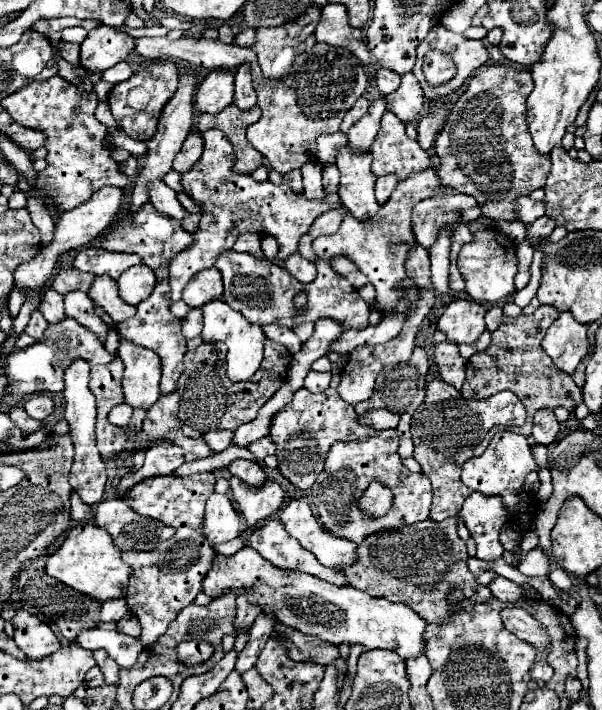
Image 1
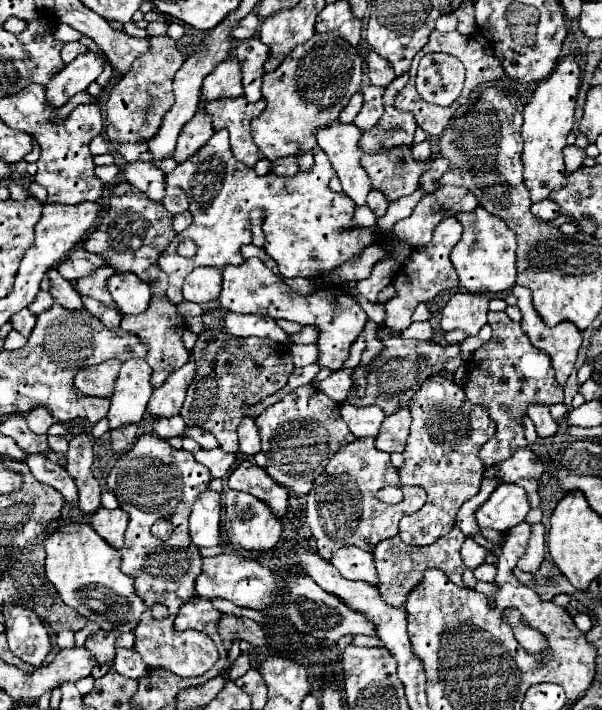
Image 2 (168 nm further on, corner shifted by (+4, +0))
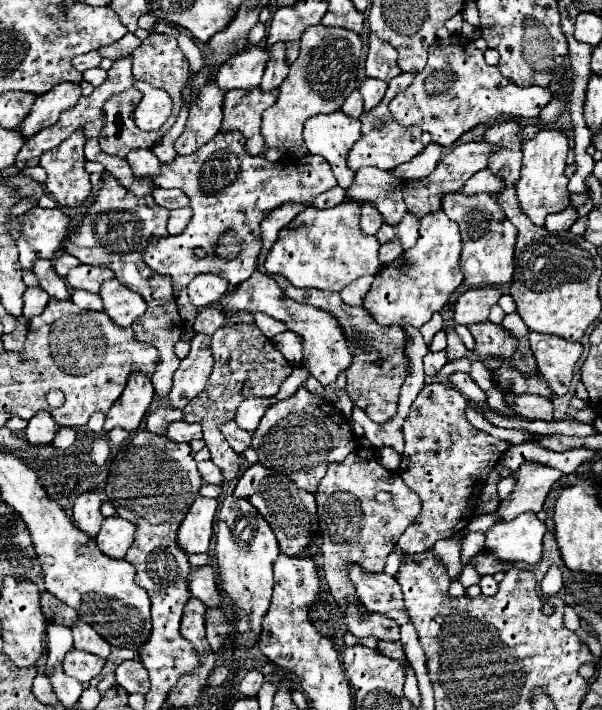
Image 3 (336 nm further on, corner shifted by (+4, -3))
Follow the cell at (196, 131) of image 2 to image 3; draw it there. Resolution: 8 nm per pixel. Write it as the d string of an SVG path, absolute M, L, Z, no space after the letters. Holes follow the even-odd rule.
M212 78L206 82L206 86L200 88L196 100L190 106L186 128L174 142L174 148L180 156L196 152L200 146L204 146L220 132L224 94L226 92L218 88L216 80Z

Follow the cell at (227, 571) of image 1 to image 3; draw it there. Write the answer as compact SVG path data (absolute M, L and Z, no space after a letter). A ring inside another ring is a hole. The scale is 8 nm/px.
M194 566L188 576L188 590L194 598L202 600L206 606L216 608L222 602L222 594L216 586L216 572L212 566Z

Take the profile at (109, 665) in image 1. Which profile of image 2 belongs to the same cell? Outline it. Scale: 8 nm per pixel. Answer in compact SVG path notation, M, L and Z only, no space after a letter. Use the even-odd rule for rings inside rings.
M94 633L86 639L84 647L98 659L98 663L112 665L112 659L114 659L114 633Z

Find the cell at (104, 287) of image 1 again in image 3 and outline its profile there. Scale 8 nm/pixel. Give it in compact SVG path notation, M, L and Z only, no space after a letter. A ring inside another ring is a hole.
M80 264L68 272L66 282L70 288L80 288L80 290L88 290L88 292L98 294L102 282L112 278L112 276L114 276L112 270L106 266L84 266L84 264Z

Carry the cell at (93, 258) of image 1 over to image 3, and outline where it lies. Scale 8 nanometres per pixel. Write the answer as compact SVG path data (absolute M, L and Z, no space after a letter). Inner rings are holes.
M62 254L62 256L58 256L58 258L54 260L54 270L58 272L60 278L64 278L64 276L68 274L68 270L74 268L74 266L78 266L78 264L80 264L78 258L74 258L74 256L70 256L70 254Z

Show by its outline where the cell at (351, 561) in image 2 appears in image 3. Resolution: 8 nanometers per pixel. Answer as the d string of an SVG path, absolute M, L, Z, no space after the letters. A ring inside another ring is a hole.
M350 566L350 578L356 586L356 592L360 594L360 600L366 604L366 608L374 614L382 614L392 618L396 624L406 624L410 620L406 608L402 590L396 582L396 578L380 572L380 574L364 574L360 566Z

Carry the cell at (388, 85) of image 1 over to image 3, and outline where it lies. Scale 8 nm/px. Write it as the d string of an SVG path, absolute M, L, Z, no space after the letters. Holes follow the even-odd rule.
M370 34L370 50L366 56L366 74L378 80L392 80L394 76L398 76L402 70L398 68L398 52L386 42L376 38L374 34Z

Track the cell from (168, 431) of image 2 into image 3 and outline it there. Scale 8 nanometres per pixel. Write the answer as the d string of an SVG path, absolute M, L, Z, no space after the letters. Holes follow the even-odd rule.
M156 408L148 418L146 418L146 428L154 434L164 434L164 430L168 428L170 422L182 420L184 414L182 410L176 408Z

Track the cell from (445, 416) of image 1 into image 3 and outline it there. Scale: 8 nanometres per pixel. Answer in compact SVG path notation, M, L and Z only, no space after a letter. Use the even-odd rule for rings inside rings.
M426 384L404 420L406 446L398 474L422 502L422 512L400 536L398 548L404 554L424 552L434 542L462 532L478 510L480 492L490 470L510 448L508 440L498 440L476 430L464 416L466 404L466 398L458 390L444 384Z

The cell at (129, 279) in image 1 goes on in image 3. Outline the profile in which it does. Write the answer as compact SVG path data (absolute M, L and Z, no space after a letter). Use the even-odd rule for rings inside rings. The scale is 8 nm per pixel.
M116 278L106 280L100 288L100 298L104 302L104 312L110 320L122 328L130 326L136 318L146 312L146 302L140 294L122 286Z

